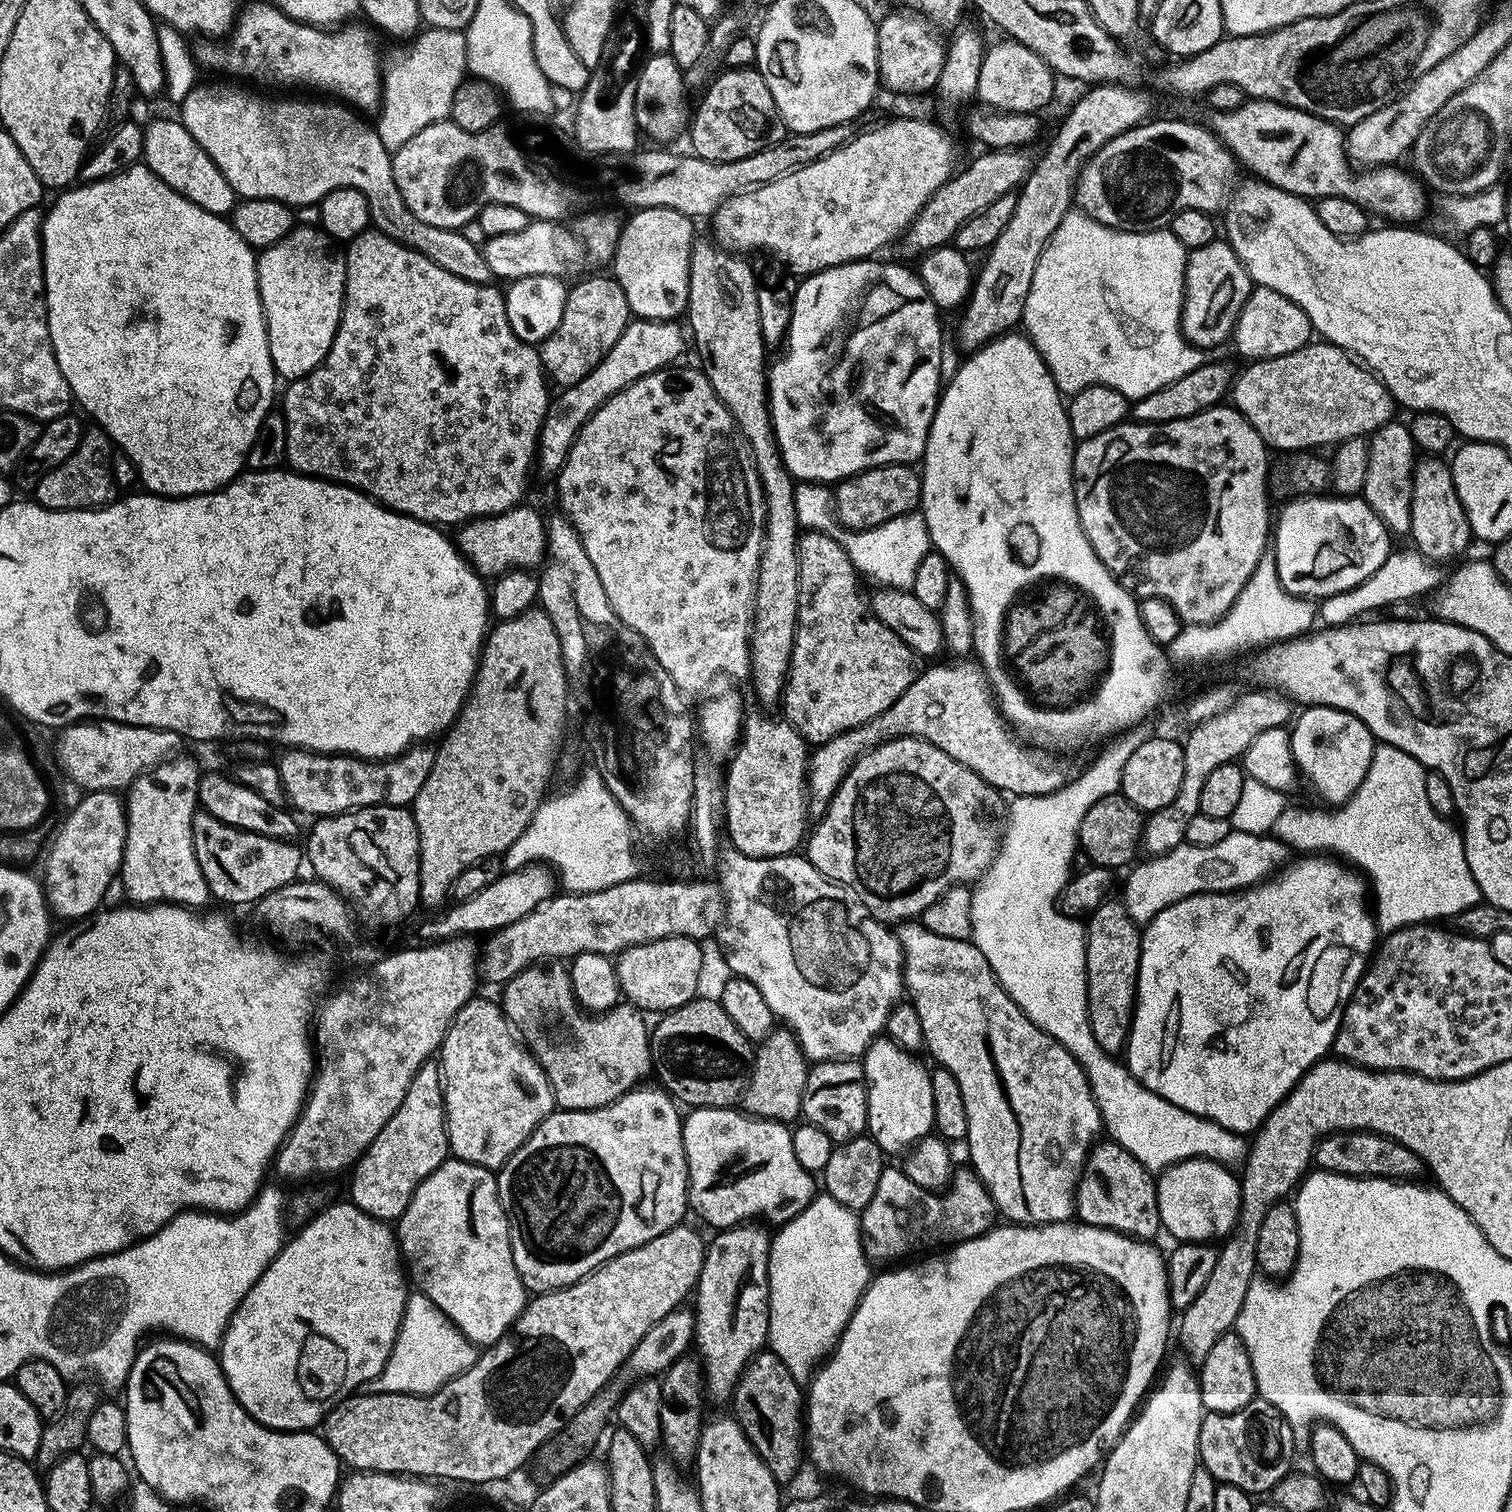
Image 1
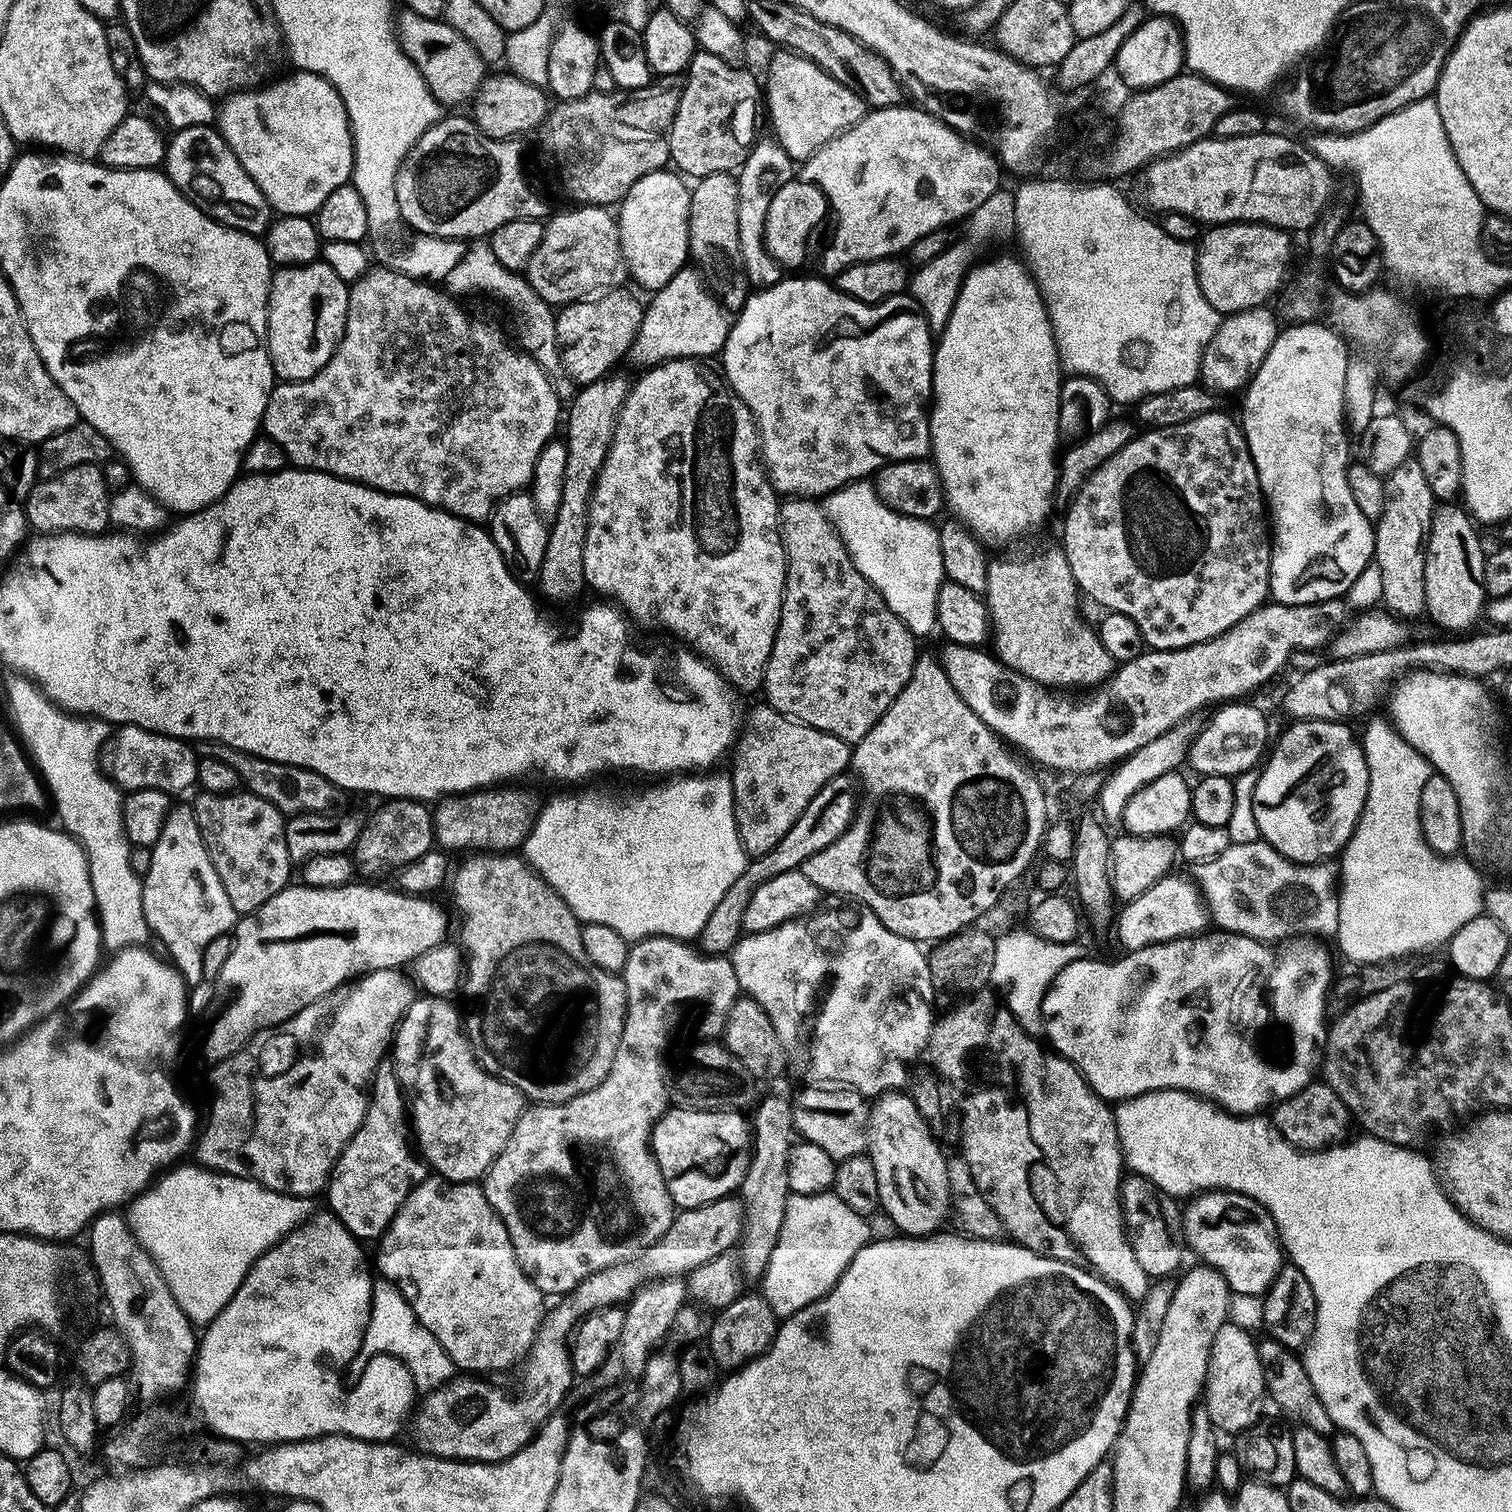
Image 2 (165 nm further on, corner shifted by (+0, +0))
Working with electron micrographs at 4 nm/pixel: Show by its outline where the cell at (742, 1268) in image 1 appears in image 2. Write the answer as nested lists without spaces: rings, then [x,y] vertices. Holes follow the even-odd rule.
[[[765,1095],[754,1109],[754,1115],[756,1115],[756,1124],[754,1120],[754,1151],[752,1161],[748,1164],[748,1173],[744,1176],[742,1185],[744,1232],[740,1236],[738,1245],[740,1270],[745,1281],[759,1281],[763,1277],[766,1266],[770,1262],[770,1254],[774,1252],[774,1246],[778,1242],[778,1234],[782,1230],[782,1218],[786,1218],[786,1202],[790,1195],[788,1190],[788,1159],[794,1147],[792,1110],[793,1105],[789,1101],[787,1104],[780,1096],[768,1095]]]

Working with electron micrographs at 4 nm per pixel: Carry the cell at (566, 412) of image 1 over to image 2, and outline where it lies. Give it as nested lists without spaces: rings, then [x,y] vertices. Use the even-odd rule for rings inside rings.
[[[695,267],[681,268],[651,299],[647,301],[642,326],[638,326],[638,334],[628,351],[629,361],[641,364],[641,369],[647,370],[668,360],[696,360],[704,358],[700,356],[712,356],[715,352],[716,355],[723,353],[730,316]]]

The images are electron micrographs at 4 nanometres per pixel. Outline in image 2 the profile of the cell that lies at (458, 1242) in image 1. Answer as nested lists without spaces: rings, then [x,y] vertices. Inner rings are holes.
[[[443,1178],[421,1180],[416,1187],[410,1190],[406,1202],[402,1202],[398,1214],[394,1214],[390,1226],[384,1231],[383,1236],[379,1237],[376,1246],[376,1264],[380,1267],[379,1275],[383,1279],[389,1280],[402,1294],[402,1298],[406,1298],[410,1310],[414,1310],[418,1322],[422,1322],[422,1326],[426,1326],[426,1330],[430,1330],[430,1334],[434,1334],[438,1338],[442,1350],[446,1350],[446,1354],[451,1358],[453,1365],[461,1373],[492,1374],[488,1372],[500,1372],[503,1368],[510,1367],[511,1364],[512,1367],[519,1365],[530,1350],[530,1346],[536,1341],[536,1331],[539,1330],[540,1322],[543,1320],[546,1311],[546,1297],[544,1293],[538,1291],[532,1285],[530,1278],[522,1270],[522,1266],[514,1254],[514,1246],[510,1242],[506,1226],[500,1215],[496,1213],[495,1208],[490,1206],[484,1189],[479,1183],[453,1184],[451,1180]]]

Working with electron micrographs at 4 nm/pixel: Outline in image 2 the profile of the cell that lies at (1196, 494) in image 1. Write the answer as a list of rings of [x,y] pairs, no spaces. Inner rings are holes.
[[[1213,410],[1190,418],[1181,424],[1152,428],[1141,431],[1118,454],[1106,458],[1088,477],[1086,482],[1072,497],[1067,505],[1068,513],[1064,516],[1064,541],[1062,547],[1073,572],[1073,580],[1079,591],[1089,596],[1096,604],[1101,604],[1108,612],[1117,612],[1134,622],[1140,631],[1140,639],[1149,649],[1178,650],[1186,646],[1201,644],[1212,640],[1218,634],[1230,630],[1246,614],[1250,614],[1269,599],[1268,583],[1270,582],[1270,558],[1272,545],[1270,532],[1266,527],[1266,505],[1264,491],[1258,482],[1258,470],[1254,470],[1254,458],[1250,458],[1244,429],[1235,419],[1232,420],[1221,410]]]

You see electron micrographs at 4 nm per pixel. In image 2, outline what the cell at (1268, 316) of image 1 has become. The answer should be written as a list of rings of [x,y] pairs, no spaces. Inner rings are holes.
[[[1271,307],[1247,308],[1241,312],[1225,315],[1220,321],[1214,338],[1206,346],[1200,363],[1199,383],[1213,394],[1220,392],[1236,392],[1247,388],[1248,381],[1258,370],[1258,366],[1270,354],[1270,346],[1274,346],[1278,325]]]

